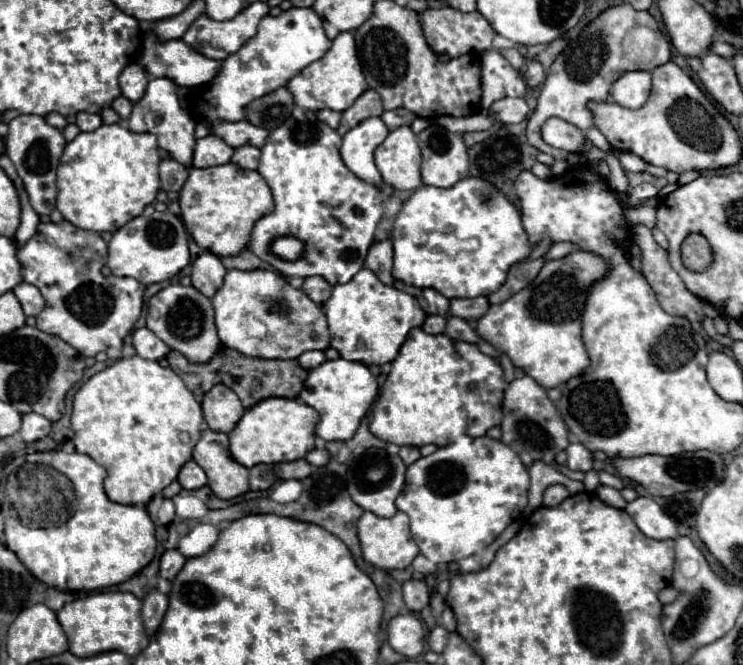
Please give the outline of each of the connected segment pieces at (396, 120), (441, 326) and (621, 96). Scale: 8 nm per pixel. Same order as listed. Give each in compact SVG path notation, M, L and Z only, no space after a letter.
M396 108L396 110L392 110L392 112L384 112L382 114L382 120L384 120L384 124L390 128L390 130L396 130L396 128L400 128L400 126L410 126L412 122L414 122L414 114L412 112L408 112L406 108Z
M428 316L424 326L422 326L422 330L426 334L434 334L434 336L442 334L446 330L446 318L444 316Z
M624 72L612 86L612 98L624 108L640 108L650 94L650 72Z

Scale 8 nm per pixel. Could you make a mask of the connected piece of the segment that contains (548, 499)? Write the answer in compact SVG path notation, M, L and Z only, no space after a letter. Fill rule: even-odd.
M554 484L554 486L548 486L546 492L544 492L544 506L558 506L564 498L568 498L568 490L560 484Z

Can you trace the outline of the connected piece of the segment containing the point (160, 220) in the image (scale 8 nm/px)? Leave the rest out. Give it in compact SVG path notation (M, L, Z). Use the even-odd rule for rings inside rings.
M154 212L152 216L138 216L114 232L108 242L108 268L114 276L130 276L142 284L166 282L176 276L190 262L188 234L178 216L170 212Z

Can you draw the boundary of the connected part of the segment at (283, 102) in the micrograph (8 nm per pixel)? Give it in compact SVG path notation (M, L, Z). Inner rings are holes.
M278 88L270 94L250 102L244 108L244 114L246 114L248 122L262 126L266 130L272 130L272 128L278 128L292 114L292 110L294 110L292 94L286 88Z

